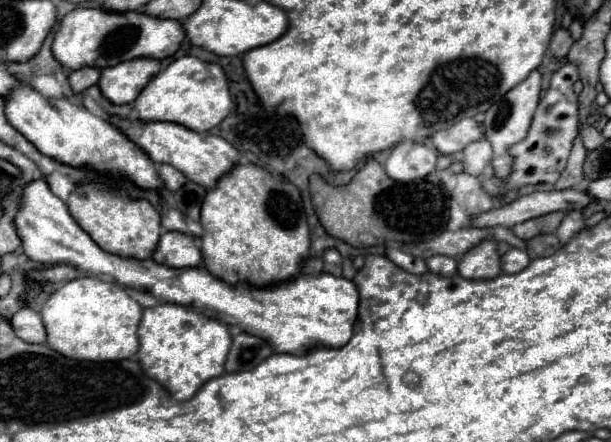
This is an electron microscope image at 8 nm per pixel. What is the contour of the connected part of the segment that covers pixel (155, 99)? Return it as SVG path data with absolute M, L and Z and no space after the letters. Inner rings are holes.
M191 55L175 59L165 71L155 75L135 99L139 121L169 121L197 133L211 131L215 125L219 125L229 115L231 105L233 103L223 69L215 63L205 63Z

